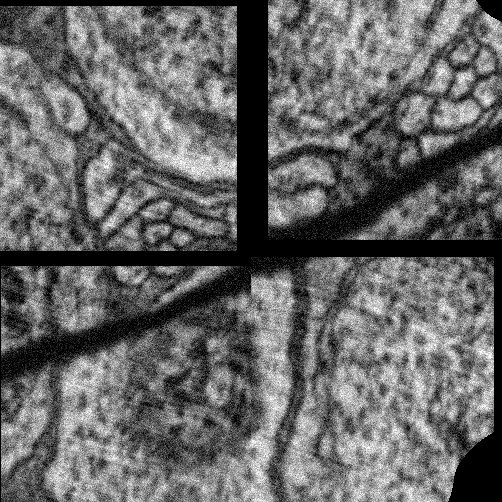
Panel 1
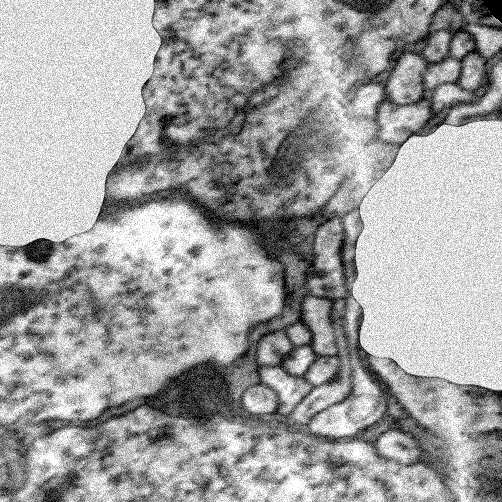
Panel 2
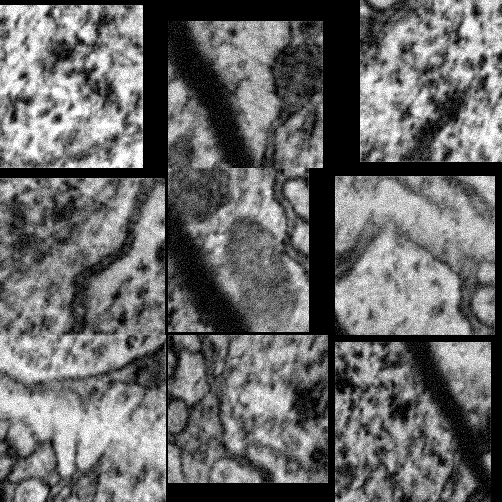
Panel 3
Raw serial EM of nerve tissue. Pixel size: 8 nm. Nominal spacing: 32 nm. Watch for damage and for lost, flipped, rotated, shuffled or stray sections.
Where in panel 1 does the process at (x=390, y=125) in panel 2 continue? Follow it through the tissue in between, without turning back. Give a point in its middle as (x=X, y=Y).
(x=412, y=114)

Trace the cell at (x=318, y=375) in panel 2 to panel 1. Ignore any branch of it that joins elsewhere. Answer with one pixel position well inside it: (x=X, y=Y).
(x=156, y=211)

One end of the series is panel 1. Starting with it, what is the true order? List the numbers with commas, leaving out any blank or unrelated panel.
1, 3, 2

